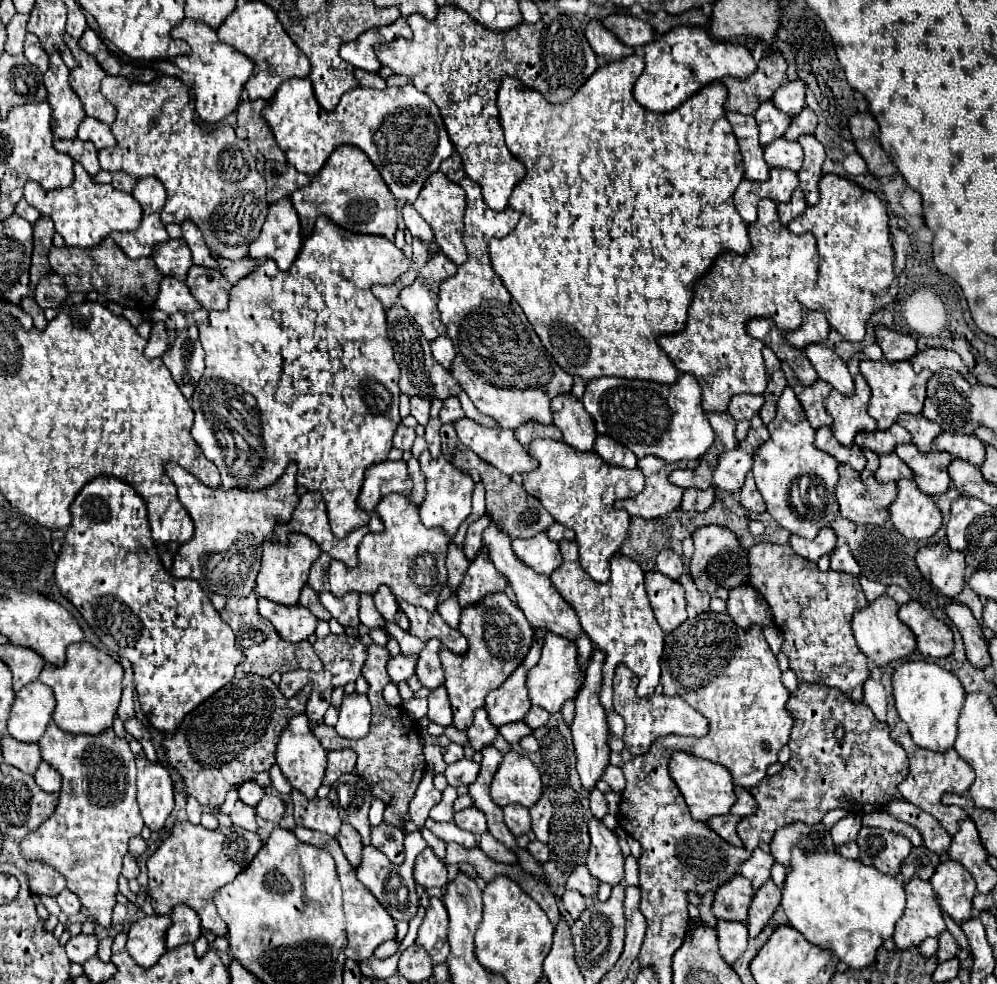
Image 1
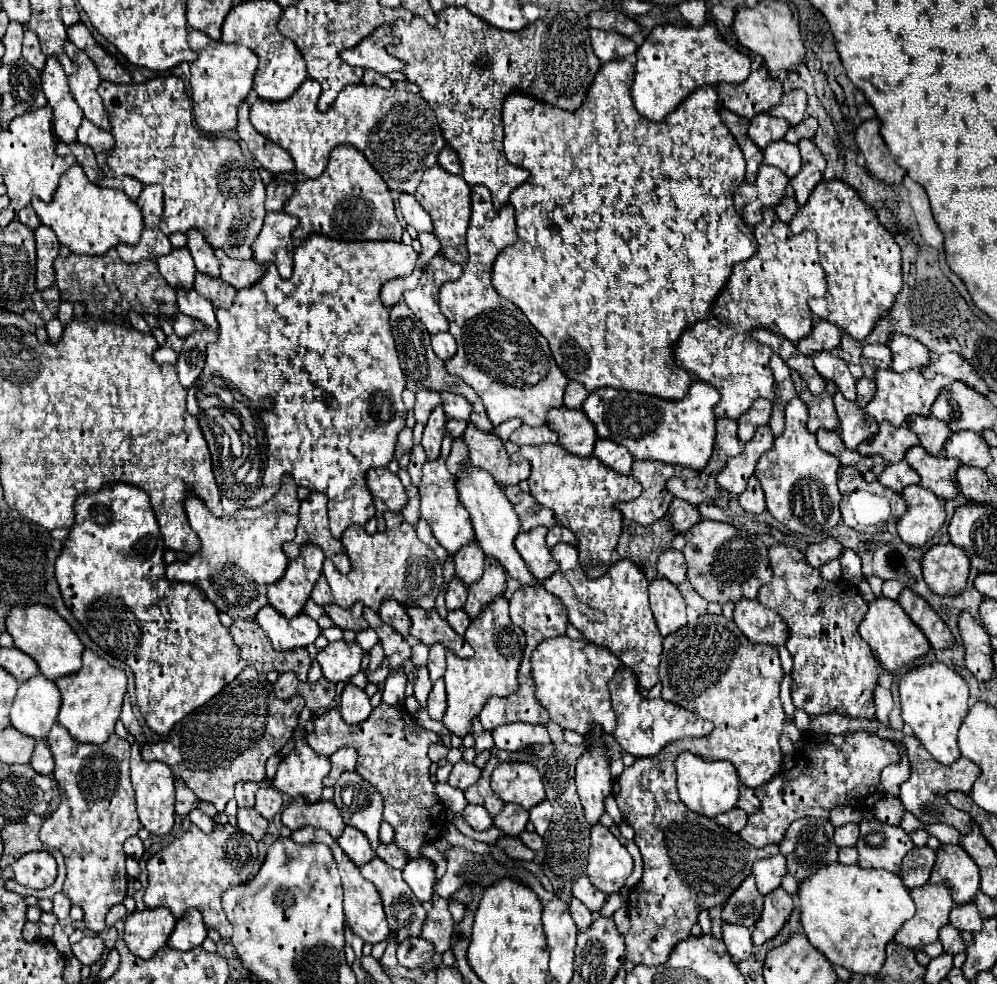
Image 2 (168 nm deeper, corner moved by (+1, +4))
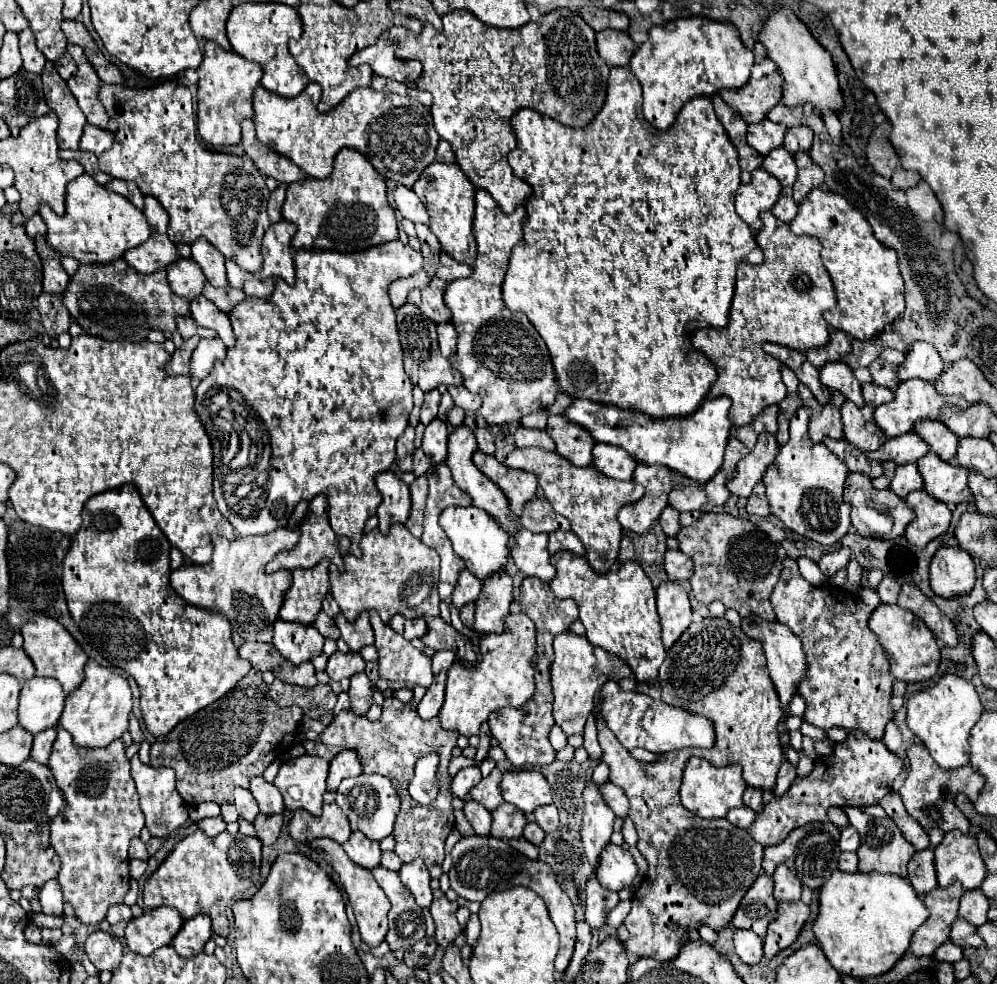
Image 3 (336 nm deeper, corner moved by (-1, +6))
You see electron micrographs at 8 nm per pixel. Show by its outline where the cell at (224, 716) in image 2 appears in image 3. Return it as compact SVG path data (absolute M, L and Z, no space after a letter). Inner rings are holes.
M246 676L220 700L180 722L170 734L158 738L150 748L150 764L156 768L174 768L176 790L188 804L206 800L232 804L234 788L248 788L250 780L262 776L280 752L294 742L302 716L300 706L278 706L260 676Z

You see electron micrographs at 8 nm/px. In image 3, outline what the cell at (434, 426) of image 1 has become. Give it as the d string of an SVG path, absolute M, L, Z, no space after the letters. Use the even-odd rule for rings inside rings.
M434 418L426 430L424 430L424 438L422 438L422 450L426 452L426 456L434 462L440 464L446 458L446 444L448 444L448 432L446 432L446 422L442 418Z

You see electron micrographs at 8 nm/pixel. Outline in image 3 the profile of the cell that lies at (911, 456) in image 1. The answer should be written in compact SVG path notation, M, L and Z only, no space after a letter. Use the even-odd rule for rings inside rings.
M930 450L926 456L918 460L918 470L924 478L924 490L930 496L942 500L944 504L956 506L972 500L972 494L966 484L968 468L952 466L940 460L940 456L932 454Z

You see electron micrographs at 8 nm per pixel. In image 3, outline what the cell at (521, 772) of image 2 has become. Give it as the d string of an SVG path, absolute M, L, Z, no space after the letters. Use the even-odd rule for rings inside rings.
M512 770L502 774L502 796L524 814L534 812L538 806L552 804L552 794L540 770Z

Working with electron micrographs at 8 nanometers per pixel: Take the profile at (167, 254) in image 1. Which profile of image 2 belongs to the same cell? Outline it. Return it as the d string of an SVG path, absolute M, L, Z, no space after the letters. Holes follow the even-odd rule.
M176 248L166 256L160 256L156 260L160 274L166 278L166 282L178 290L178 288L186 288L192 290L194 286L194 260L190 260L190 250L188 248Z

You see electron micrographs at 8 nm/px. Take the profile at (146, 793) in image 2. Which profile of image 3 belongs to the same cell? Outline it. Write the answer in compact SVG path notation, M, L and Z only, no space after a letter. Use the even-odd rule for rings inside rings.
M134 756L130 760L132 766L132 778L136 782L136 790L140 796L140 806L142 812L146 816L146 828L152 836L162 838L166 834L170 834L172 830L176 830L178 826L182 826L188 818L188 804L180 798L180 794L176 792L174 786L174 770L168 768L154 768L148 764L142 764L138 756Z

